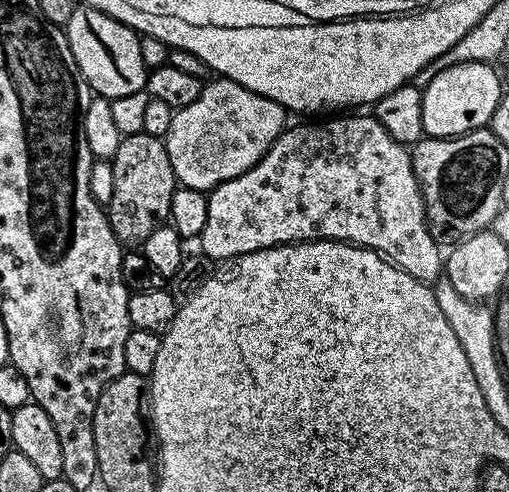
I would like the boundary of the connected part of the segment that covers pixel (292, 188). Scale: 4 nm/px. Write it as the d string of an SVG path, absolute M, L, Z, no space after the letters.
M337 114L332 118L325 118L322 124L297 124L286 127L281 137L269 147L267 154L255 162L249 170L239 174L239 178L231 178L208 193L207 222L199 237L200 251L214 262L233 260L243 254L251 254L255 250L267 250L280 244L299 244L303 240L341 240L345 244L359 244L362 248L370 248L372 252L380 252L386 260L392 260L397 267L402 268L411 278L433 282L443 272L443 252L440 252L438 241L429 233L429 224L425 220L425 203L421 198L421 191L417 186L417 179L413 173L413 158L410 149L404 144L395 142L387 130L378 122L376 115L349 116L353 114Z

